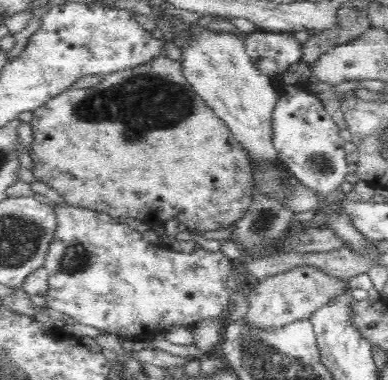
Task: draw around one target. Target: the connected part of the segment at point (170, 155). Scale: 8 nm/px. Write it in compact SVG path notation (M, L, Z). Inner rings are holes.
M159 56L139 66L108 74L103 82L91 88L64 90L47 101L45 105L35 109L32 116L31 128L34 137L29 155L34 164L33 176L37 181L57 190L70 206L86 207L88 210L106 213L117 219L120 217L139 219L150 225L179 218L179 221L187 225L189 231L202 234L204 231L227 228L239 221L253 202L253 169L251 169L247 150L242 147L230 128L213 112L213 109L209 108L192 89L183 75L181 63L167 56Z

